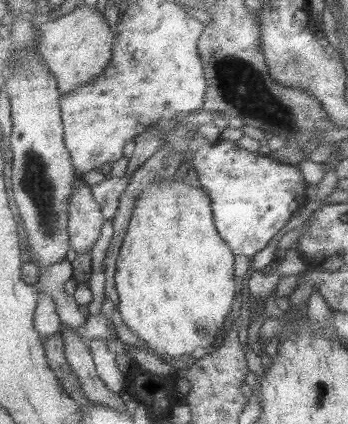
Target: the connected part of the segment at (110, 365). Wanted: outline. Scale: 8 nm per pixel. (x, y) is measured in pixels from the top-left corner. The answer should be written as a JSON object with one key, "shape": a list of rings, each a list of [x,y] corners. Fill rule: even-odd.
{"shape":[[[94,340],[89,343],[94,354],[98,376],[116,395],[122,395],[127,391],[127,388],[124,388],[124,384],[127,384],[128,376],[122,375],[122,369],[120,369],[120,365],[116,361],[116,355],[111,353],[110,349],[104,349],[106,340]]]}

